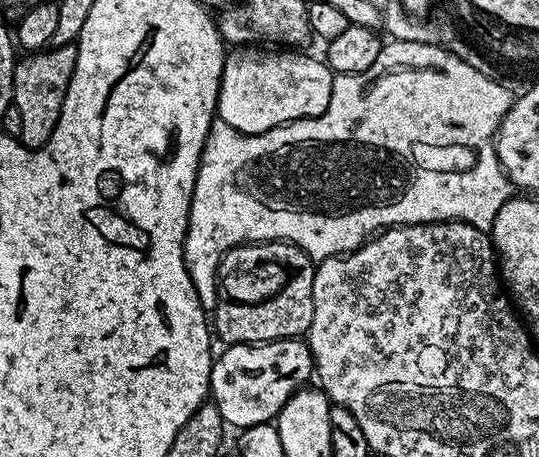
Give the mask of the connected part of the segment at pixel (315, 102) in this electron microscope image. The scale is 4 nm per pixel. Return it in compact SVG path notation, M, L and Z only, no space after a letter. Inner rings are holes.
M257 45L239 46L231 49L226 55L226 63L222 69L222 79L220 80L220 88L218 89L218 109L217 117L223 118L232 128L236 128L241 134L259 134L260 132L268 132L277 126L283 126L286 122L295 122L301 118L315 118L320 116L328 108L328 100L332 96L332 84L334 83L335 73L326 65L321 57L313 58L310 54L298 54L294 48L259 48Z

